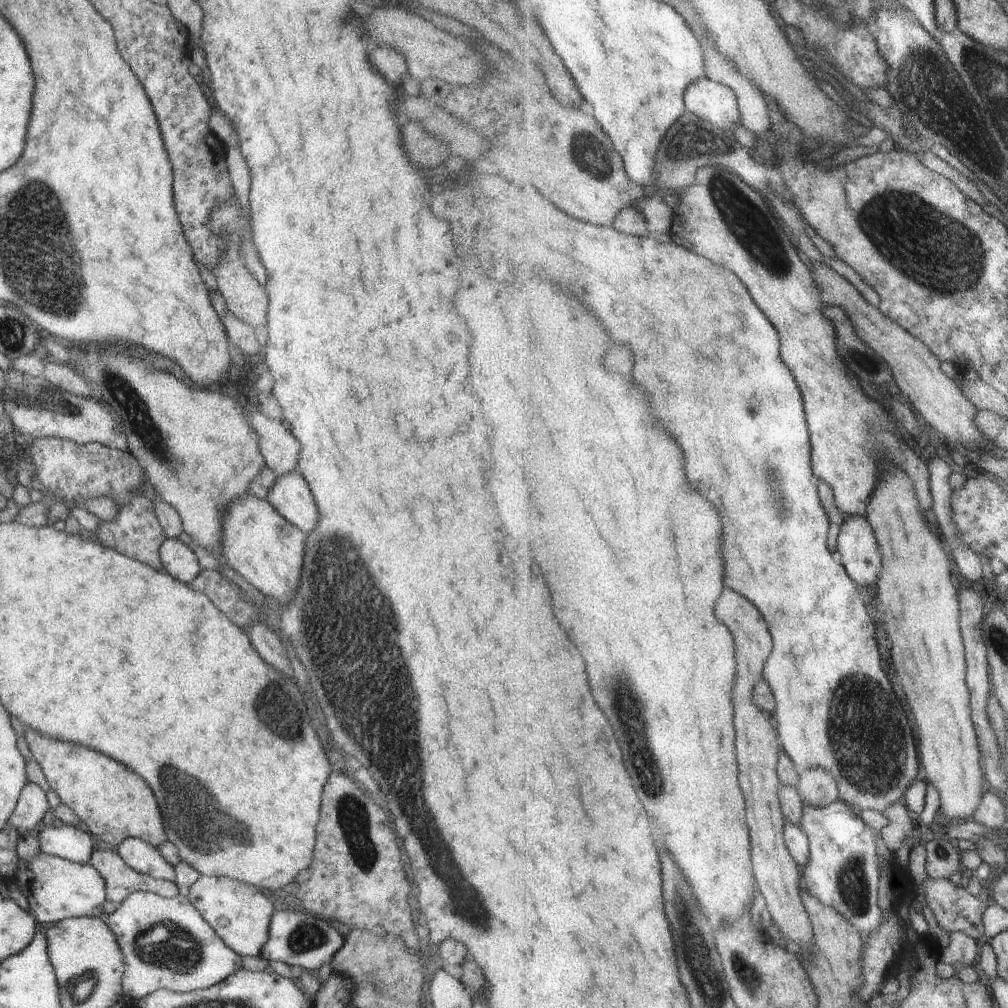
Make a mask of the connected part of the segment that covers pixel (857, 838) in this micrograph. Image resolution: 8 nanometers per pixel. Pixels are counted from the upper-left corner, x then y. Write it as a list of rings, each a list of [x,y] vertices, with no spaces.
[[[842,799],[824,808],[806,807],[803,827],[812,849],[810,864],[803,869],[805,889],[816,894],[826,906],[836,908],[860,932],[870,934],[878,930],[884,922],[884,910],[878,898],[882,878],[878,840],[883,838],[882,830],[864,822],[859,811]]]

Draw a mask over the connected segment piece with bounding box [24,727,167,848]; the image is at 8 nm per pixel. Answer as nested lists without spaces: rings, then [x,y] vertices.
[[[26,727],[26,730],[24,730],[24,735],[30,747],[32,759],[36,760],[40,765],[50,788],[60,797],[63,805],[74,811],[80,822],[82,822],[82,827],[90,836],[112,844],[115,848],[129,837],[141,839],[154,848],[167,840],[164,824],[162,824],[162,816],[160,815],[154,794],[138,774],[134,774],[124,764],[116,762],[116,760],[112,760],[106,754],[97,752],[92,748],[87,748],[65,739],[60,740],[48,737],[29,727]]]

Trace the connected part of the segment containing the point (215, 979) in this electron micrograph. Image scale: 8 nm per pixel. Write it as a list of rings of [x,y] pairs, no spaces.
[[[134,892],[118,906],[114,914],[108,916],[105,924],[112,932],[123,957],[125,968],[121,986],[131,1002],[142,999],[159,989],[176,993],[205,990],[214,987],[243,968],[242,958],[216,935],[186,896],[179,895],[166,899],[150,892]]]

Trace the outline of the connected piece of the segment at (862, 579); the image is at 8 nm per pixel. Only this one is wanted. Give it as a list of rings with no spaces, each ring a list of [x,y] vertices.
[[[854,518],[848,520],[842,528],[842,536],[840,536],[840,552],[844,554],[844,564],[846,570],[850,572],[850,576],[862,584],[862,586],[874,586],[880,580],[882,568],[884,568],[884,556],[876,538],[876,532],[872,528],[872,524],[866,518]]]

